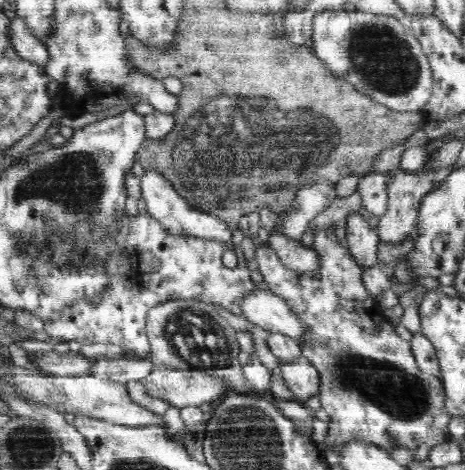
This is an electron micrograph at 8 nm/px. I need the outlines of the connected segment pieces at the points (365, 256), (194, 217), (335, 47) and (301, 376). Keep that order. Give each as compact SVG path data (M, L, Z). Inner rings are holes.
M358 212L348 216L344 245L362 268L377 266L377 251L381 242L377 230L372 230L369 220Z
M144 171L141 177L141 196L146 201L148 214L162 223L163 228L173 236L192 236L218 242L231 242L232 240L233 233L222 220L195 210L176 192L168 179L158 174L158 171Z
M322 11L313 20L312 50L314 55L338 77L354 85L356 91L370 99L400 112L418 112L424 108L433 90L432 69L428 57L424 55L422 45L414 36L408 23L403 23L393 16L362 11Z
M299 357L294 360L281 361L279 367L285 384L294 394L295 400L304 403L311 396L318 395L320 373L308 359Z

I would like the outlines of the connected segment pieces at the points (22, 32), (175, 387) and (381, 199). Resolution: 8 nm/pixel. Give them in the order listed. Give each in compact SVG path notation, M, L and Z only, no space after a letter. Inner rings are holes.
M20 18L10 20L10 43L23 59L42 65L48 62L48 49L42 39L34 36L28 25Z
M155 366L141 381L148 395L168 401L176 408L211 403L228 390L228 385L220 377L198 369Z
M377 172L363 174L359 178L356 192L361 194L366 210L379 218L388 210L387 175Z

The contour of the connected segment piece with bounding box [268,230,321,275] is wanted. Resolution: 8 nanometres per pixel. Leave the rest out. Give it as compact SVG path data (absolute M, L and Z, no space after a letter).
M274 230L268 245L278 254L288 271L298 275L312 275L321 268L320 256L313 246L303 246L300 239L293 240L285 236L283 230Z

